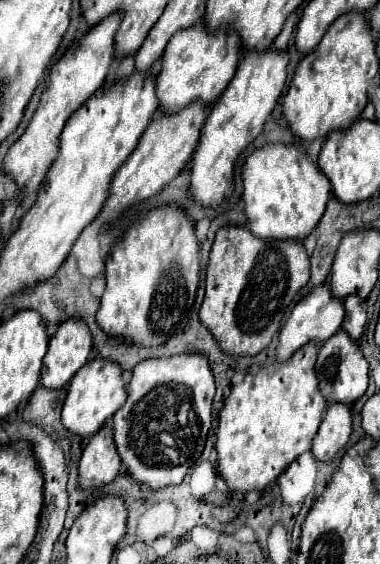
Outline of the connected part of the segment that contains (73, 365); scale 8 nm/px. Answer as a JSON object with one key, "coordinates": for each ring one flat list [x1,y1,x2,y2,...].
{"coordinates":[[64,321,48,343,40,383,46,389,62,389,72,381,76,371,88,361,92,351,92,335,84,321]]}

